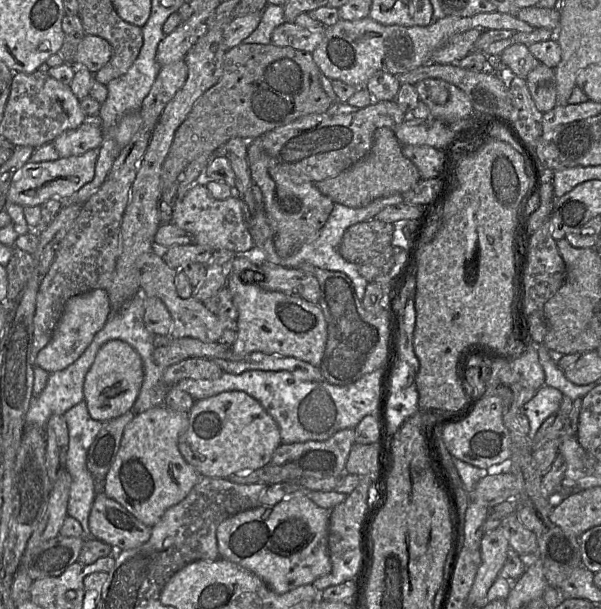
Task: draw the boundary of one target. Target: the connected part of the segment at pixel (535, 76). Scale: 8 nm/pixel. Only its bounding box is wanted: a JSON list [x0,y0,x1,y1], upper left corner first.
[526,63,557,113]

